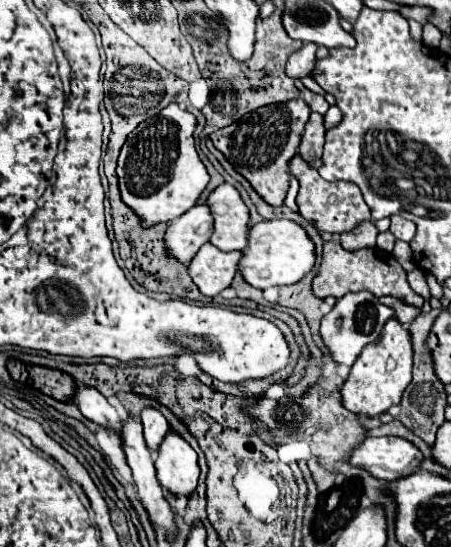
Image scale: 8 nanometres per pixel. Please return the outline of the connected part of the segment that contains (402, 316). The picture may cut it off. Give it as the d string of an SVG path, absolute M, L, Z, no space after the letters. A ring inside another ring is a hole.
M384 296L384 298L380 298L380 302L394 308L394 316L396 316L396 320L398 320L402 326L410 326L410 322L420 314L420 310L416 310L416 308L404 304L404 302L400 302L398 298L388 298L388 296Z

